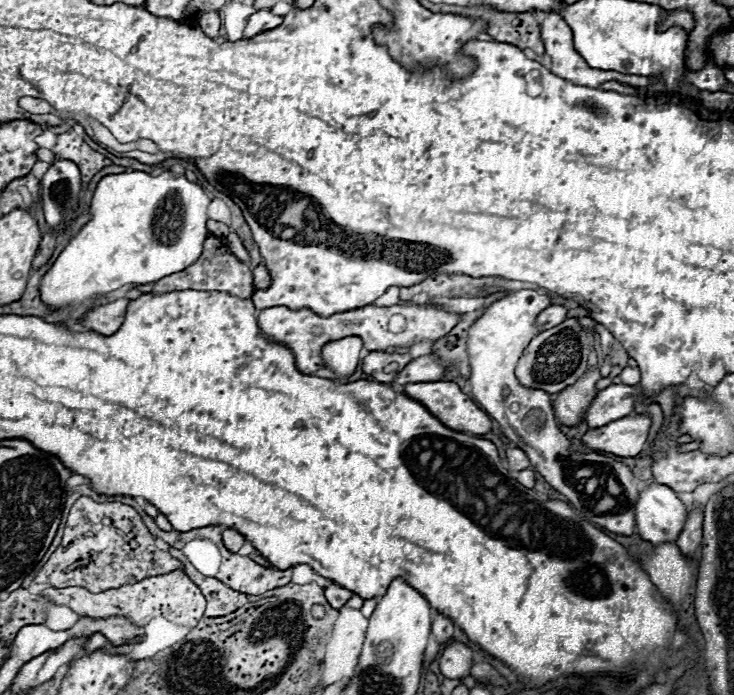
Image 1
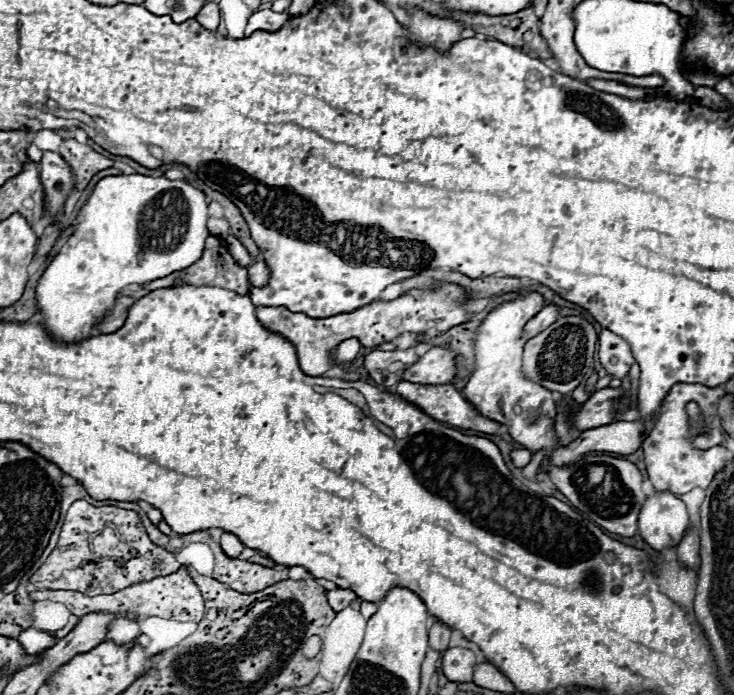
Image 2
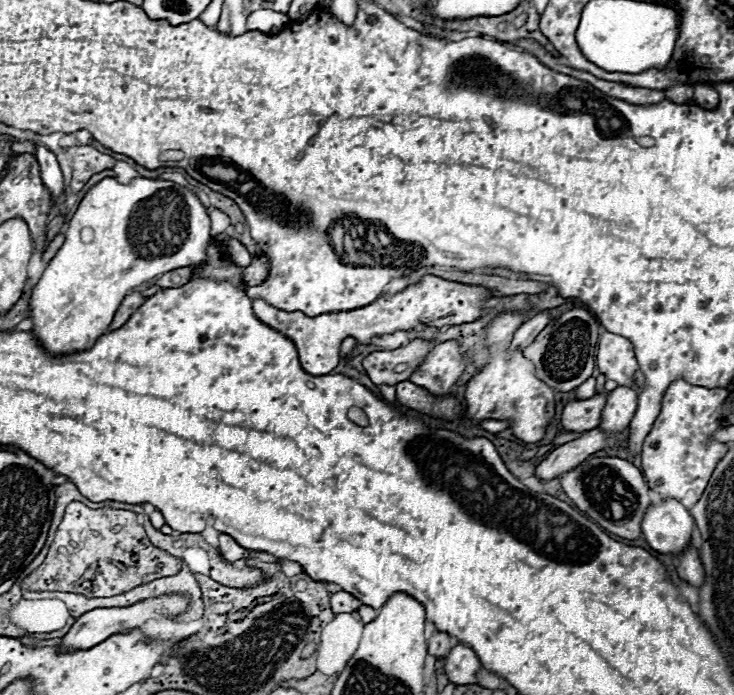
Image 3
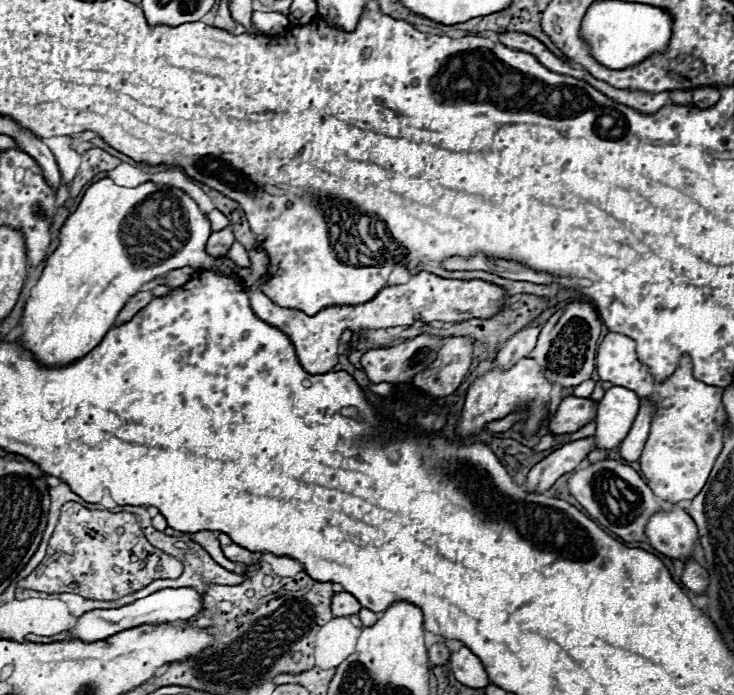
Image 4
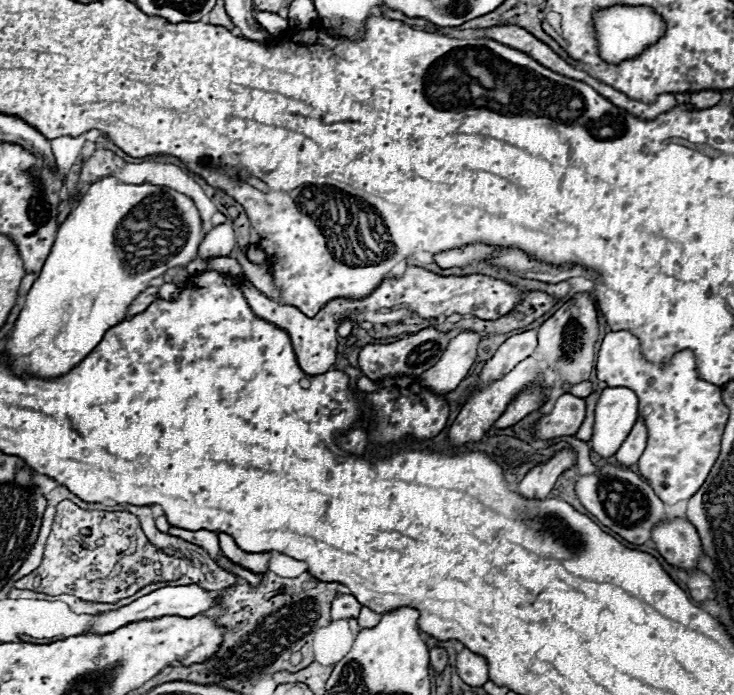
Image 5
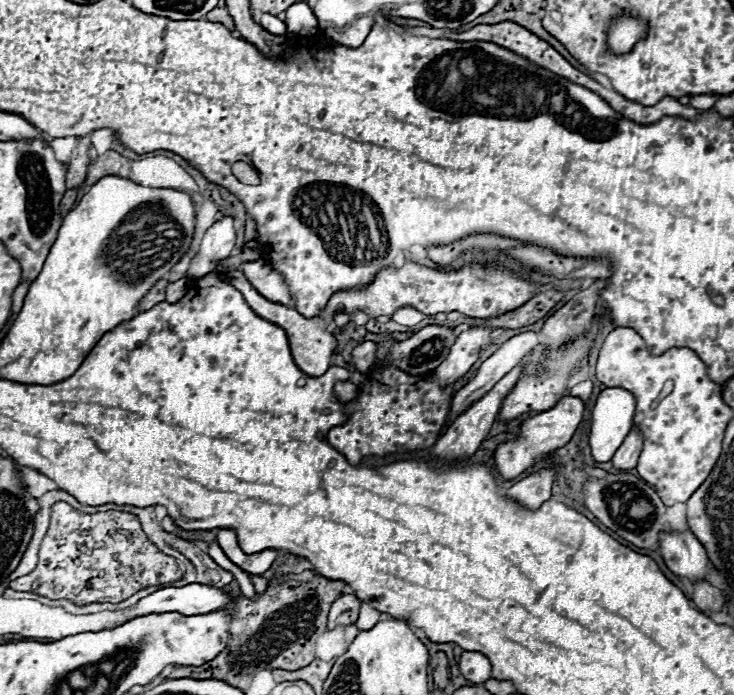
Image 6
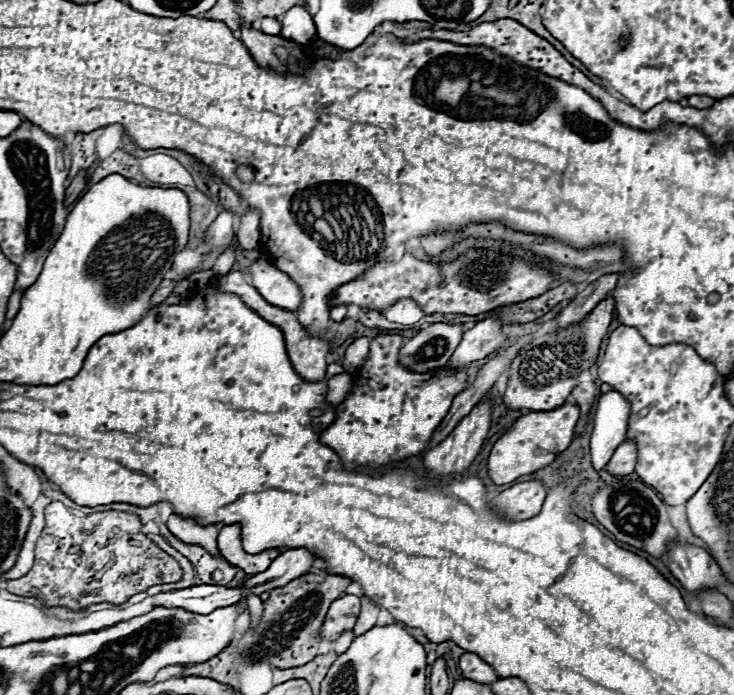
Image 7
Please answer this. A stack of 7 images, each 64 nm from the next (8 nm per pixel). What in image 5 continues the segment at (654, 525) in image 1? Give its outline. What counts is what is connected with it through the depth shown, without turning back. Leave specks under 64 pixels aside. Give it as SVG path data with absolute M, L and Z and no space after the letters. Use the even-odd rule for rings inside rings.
M672 518L658 522L652 528L652 542L668 564L678 566L682 570L692 570L698 566L702 544L690 520Z

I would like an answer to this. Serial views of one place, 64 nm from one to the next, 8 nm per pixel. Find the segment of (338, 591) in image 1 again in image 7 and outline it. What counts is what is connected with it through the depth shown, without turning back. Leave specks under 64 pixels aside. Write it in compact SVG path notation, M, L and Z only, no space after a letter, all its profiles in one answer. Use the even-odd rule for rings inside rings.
M346 594L346 596L334 600L328 614L326 614L326 622L322 626L322 636L336 638L344 630L352 630L356 624L358 612L360 612L360 598L358 596Z

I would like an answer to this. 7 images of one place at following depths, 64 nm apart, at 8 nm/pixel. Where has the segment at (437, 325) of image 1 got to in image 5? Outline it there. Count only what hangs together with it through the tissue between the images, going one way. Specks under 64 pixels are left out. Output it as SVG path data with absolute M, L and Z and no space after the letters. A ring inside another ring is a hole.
M408 266L406 274L402 278L394 278L394 280L386 278L364 300L332 300L314 318L308 318L298 308L284 306L284 304L270 300L260 290L256 290L250 282L242 282L240 288L256 316L286 330L288 336L292 334L292 346L294 346L298 364L310 376L324 374L334 366L336 346L338 346L338 326L342 320L370 322L370 324L396 324L396 322L410 318L414 312L424 320L438 318L438 316L452 316L452 314L476 316L480 320L496 320L496 318L504 316L506 312L510 312L516 306L516 300L520 300L520 296L524 296L524 292L520 292L516 286L502 282L502 280L482 276L482 274L438 276L430 270Z

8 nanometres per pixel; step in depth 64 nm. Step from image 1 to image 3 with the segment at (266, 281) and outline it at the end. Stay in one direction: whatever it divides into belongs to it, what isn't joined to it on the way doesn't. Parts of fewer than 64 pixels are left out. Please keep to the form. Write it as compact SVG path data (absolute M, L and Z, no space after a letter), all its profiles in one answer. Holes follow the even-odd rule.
M256 256L250 266L244 268L244 284L246 286L258 286L266 280L268 276L268 258L266 256Z

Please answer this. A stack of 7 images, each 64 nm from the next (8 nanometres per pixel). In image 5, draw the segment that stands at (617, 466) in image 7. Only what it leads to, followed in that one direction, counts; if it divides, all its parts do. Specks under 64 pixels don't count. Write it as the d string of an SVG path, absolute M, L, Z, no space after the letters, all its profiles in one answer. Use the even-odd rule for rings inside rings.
M638 418L632 432L628 434L624 444L616 452L618 464L622 464L622 466L636 464L638 458L642 456L644 448L646 448L646 438L648 438L648 430L646 430L646 424L644 424L644 418Z

